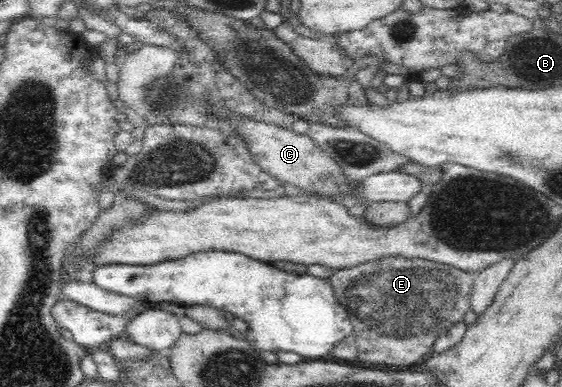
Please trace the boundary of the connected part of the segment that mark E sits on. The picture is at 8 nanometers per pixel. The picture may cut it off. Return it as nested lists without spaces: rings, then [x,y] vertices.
[[[380,258],[351,268],[331,269],[327,277],[335,296],[347,308],[358,344],[356,362],[361,366],[407,368],[421,364],[431,354],[435,339],[461,321],[470,309],[470,292],[475,274],[425,259]]]

